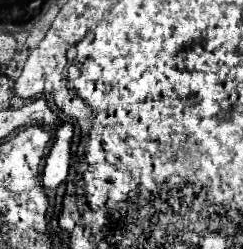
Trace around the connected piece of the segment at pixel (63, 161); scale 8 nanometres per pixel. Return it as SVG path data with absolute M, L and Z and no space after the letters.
M61 124L59 136L55 138L49 154L49 162L45 162L43 168L43 186L45 188L57 188L69 174L71 166L71 154L69 154L69 140L73 136L73 128L69 124Z

